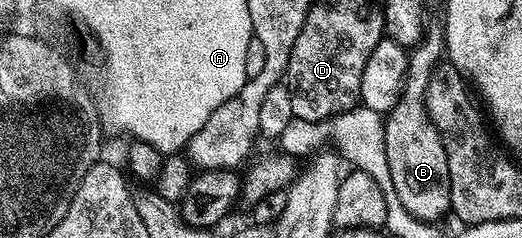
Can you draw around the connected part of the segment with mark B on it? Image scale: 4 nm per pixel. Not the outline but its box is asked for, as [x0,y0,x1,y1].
[383,25,450,222]

